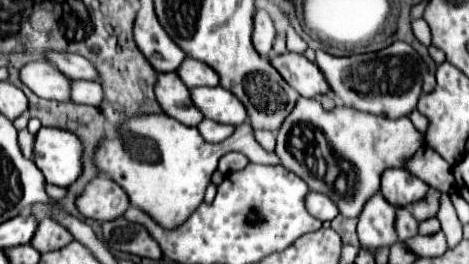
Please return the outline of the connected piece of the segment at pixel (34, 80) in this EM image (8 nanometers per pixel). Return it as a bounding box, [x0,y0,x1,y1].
[19,62,71,102]

